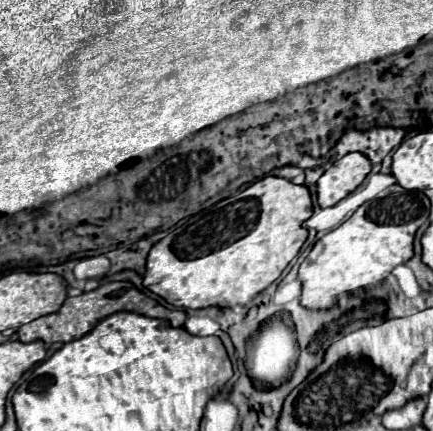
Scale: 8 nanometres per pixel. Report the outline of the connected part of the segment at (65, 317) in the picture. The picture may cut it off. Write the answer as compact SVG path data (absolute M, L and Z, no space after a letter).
M111 281L111 283L105 283L89 293L81 293L79 297L67 297L65 303L61 305L61 309L57 313L51 313L51 315L43 315L27 325L21 325L19 327L19 341L23 343L31 343L31 341L45 341L45 343L69 343L73 339L79 339L83 337L85 333L89 333L101 319L109 317L111 313L117 313L117 311L135 311L135 313L141 313L141 315L147 315L147 317L157 317L157 319L165 319L169 321L173 327L183 327L185 319L187 319L187 313L183 309L167 309L163 305L159 305L157 301L153 301L153 309L149 309L149 295L145 295L143 291L139 291L137 287L133 287L133 283L129 281Z

